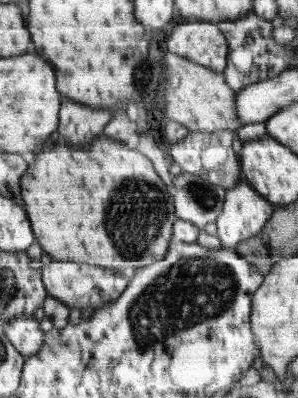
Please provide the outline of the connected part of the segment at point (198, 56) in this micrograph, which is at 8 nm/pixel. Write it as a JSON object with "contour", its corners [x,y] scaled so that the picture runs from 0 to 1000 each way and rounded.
{"contour":[[[611,58],[577,73],[557,106],[570,131],[735,183],[768,163],[768,106],[732,58]]]}

